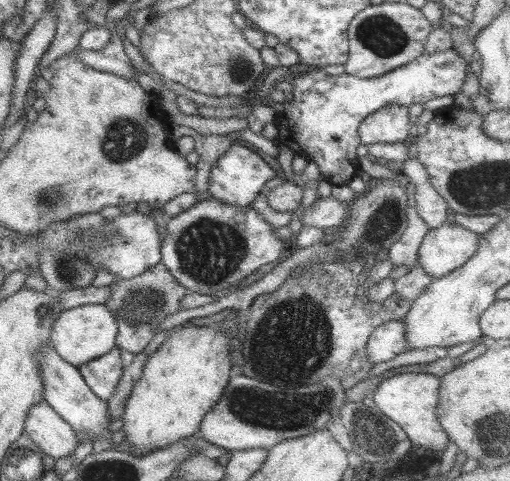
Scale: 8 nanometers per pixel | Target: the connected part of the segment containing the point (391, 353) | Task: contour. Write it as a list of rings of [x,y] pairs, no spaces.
[[[403,319],[376,327],[364,346],[366,359],[374,364],[388,361],[407,350],[406,339],[403,337]]]

